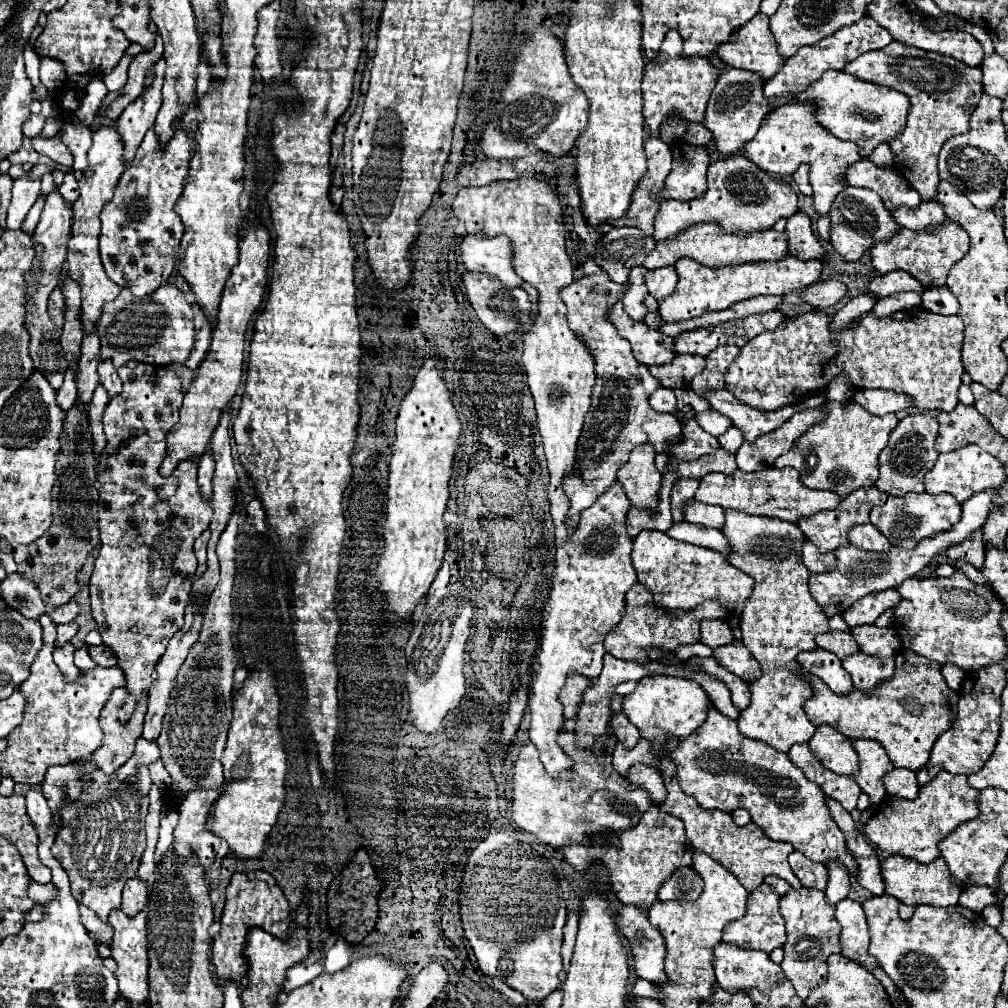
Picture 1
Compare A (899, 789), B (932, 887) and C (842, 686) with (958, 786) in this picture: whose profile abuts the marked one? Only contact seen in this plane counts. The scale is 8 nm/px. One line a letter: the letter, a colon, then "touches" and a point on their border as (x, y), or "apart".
A: touches (905, 798)
B: touches (915, 860)
C: apart

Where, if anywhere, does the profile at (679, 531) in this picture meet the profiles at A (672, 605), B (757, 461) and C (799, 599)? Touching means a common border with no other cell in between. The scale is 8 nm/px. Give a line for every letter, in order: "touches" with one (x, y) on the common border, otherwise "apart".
A: touches (698, 545)
B: apart
C: touches (729, 543)

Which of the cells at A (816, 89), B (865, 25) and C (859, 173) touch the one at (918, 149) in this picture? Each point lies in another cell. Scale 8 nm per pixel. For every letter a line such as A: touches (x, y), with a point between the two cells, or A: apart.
A: touches (887, 87)
B: touches (867, 51)
C: touches (908, 183)

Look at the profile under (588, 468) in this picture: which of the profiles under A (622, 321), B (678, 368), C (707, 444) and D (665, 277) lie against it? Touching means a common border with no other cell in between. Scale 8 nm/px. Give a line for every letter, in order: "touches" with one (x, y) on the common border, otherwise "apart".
A: touches (622, 335)
B: touches (654, 376)
C: touches (676, 441)
D: touches (646, 284)

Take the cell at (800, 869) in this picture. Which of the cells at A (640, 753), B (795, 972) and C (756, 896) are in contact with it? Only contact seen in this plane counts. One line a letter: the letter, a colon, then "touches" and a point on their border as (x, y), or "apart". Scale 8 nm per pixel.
A: touches (792, 869)
B: touches (812, 887)
C: apart

